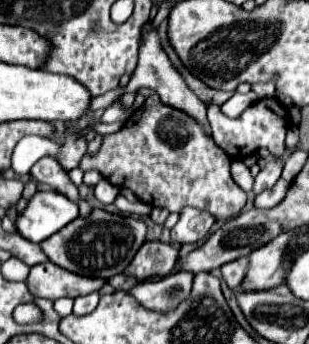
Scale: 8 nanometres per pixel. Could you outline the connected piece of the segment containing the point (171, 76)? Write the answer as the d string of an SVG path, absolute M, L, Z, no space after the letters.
M148 22L148 24L142 28L142 36L144 36L144 42L140 44L140 52L138 52L138 66L136 66L136 70L134 70L128 86L122 88L124 94L128 94L128 92L138 92L140 88L150 88L150 90L154 90L154 92L160 96L162 104L170 104L170 108L182 110L184 114L192 116L198 124L202 124L204 130L206 130L206 134L212 134L212 132L210 132L210 124L208 124L208 120L206 120L206 104L202 104L202 102L196 98L196 94L184 84L182 76L172 68L168 56L166 56L164 50L160 48L158 34L156 34L156 28L152 28L152 22Z

